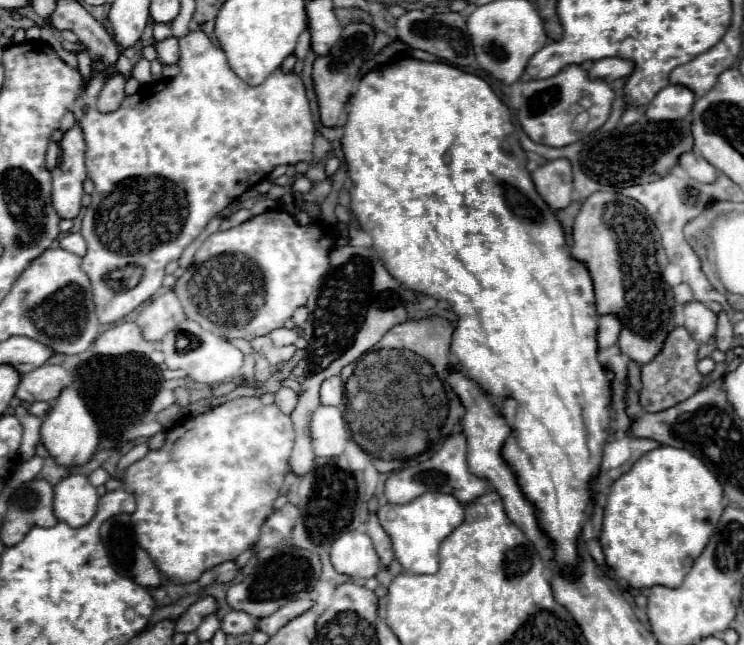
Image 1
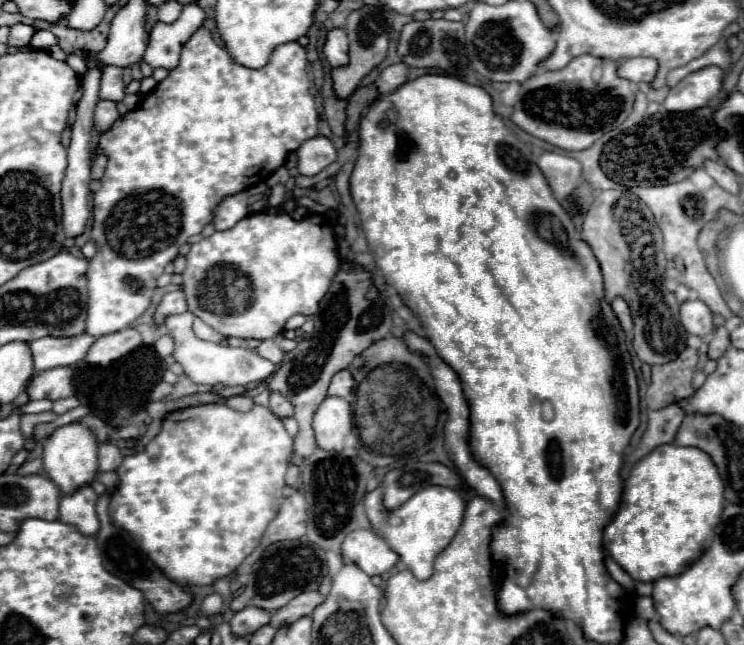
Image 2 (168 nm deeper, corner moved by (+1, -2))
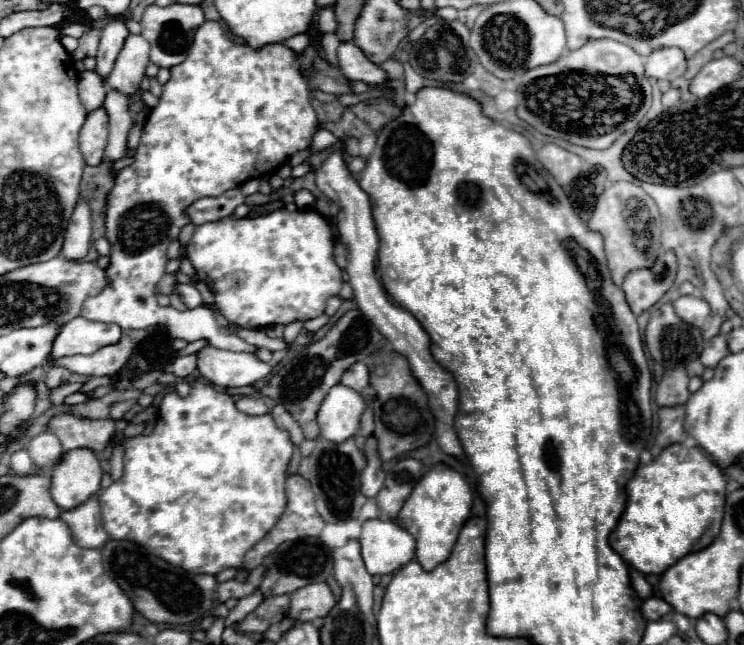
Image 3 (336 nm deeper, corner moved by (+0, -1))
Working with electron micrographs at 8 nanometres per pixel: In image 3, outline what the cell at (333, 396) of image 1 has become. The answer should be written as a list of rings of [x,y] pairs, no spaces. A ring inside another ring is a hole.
[[[356,362],[352,368],[348,368],[348,372],[344,372],[342,384],[352,388],[352,390],[356,390],[356,392],[362,392],[370,384],[368,366],[362,364],[362,362]]]

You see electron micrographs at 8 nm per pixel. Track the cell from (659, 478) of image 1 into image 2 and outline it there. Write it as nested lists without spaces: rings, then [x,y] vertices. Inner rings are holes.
[[[675,443],[661,445],[645,455],[631,469],[627,481],[623,483],[623,495],[619,509],[603,531],[605,549],[617,561],[617,565],[627,571],[635,581],[653,583],[661,577],[681,575],[687,567],[691,567],[703,551],[711,545],[713,531],[721,519],[723,511],[723,481],[719,481],[719,473],[711,459],[701,449],[687,449]]]

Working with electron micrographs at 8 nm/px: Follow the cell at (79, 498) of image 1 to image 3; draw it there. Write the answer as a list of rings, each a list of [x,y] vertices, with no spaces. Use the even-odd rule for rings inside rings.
[[[94,496],[80,508],[62,512],[60,518],[70,526],[70,534],[80,548],[102,548],[108,542],[108,534],[100,520],[100,504]]]

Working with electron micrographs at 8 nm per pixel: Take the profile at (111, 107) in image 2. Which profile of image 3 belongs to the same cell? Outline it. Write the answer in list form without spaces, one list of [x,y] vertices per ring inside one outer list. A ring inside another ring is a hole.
[[[104,108],[88,114],[80,132],[80,152],[88,166],[98,166],[104,156],[104,144],[108,140],[108,116]]]

